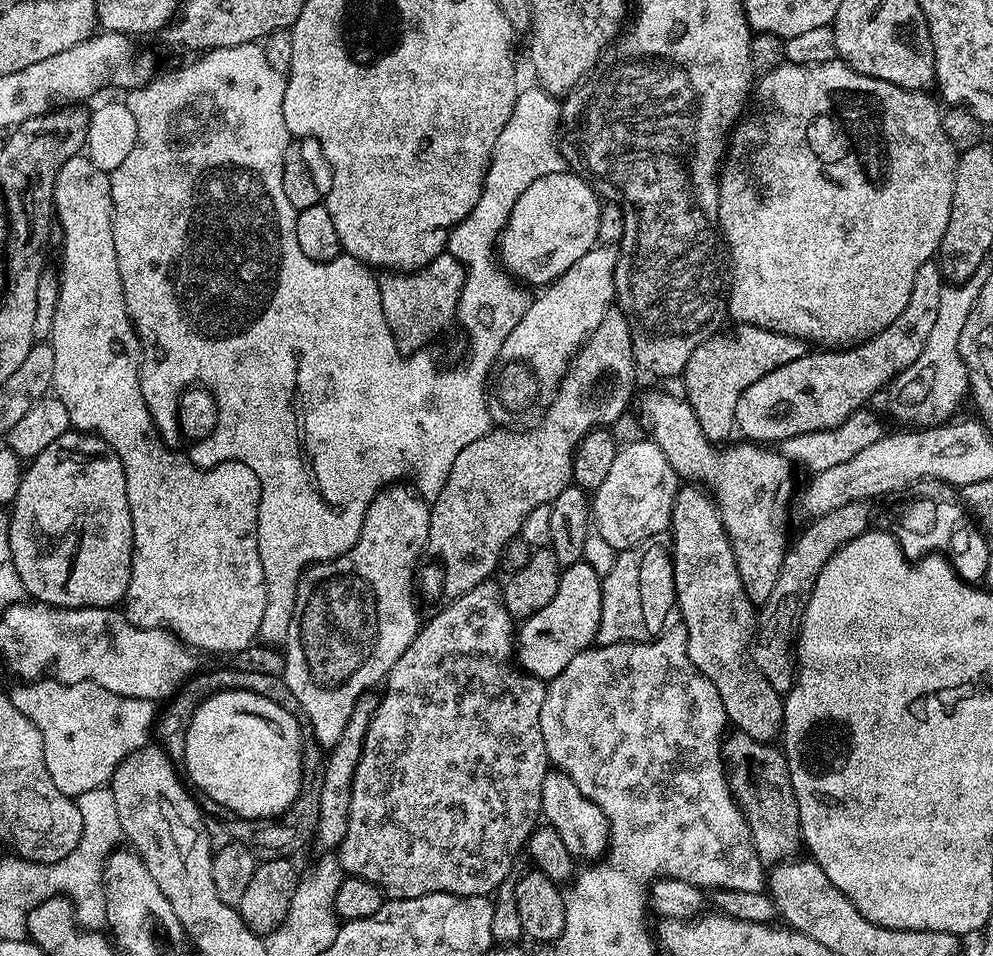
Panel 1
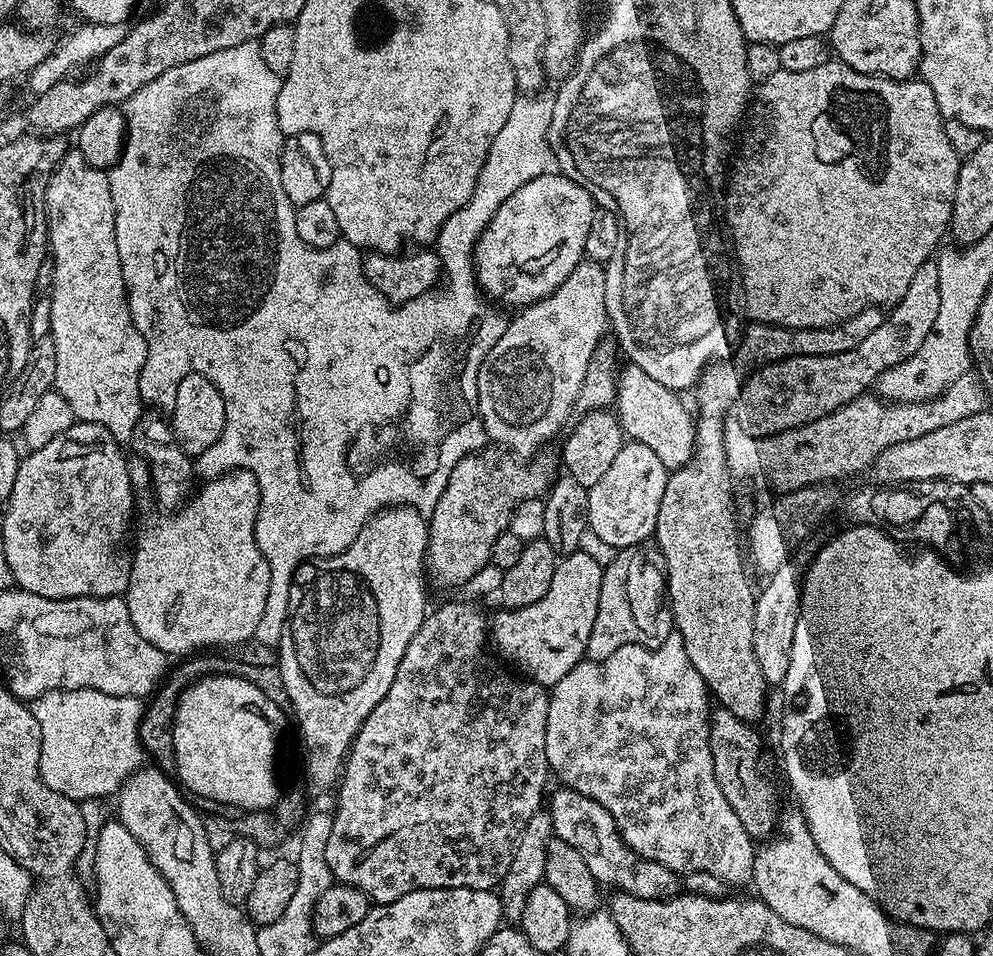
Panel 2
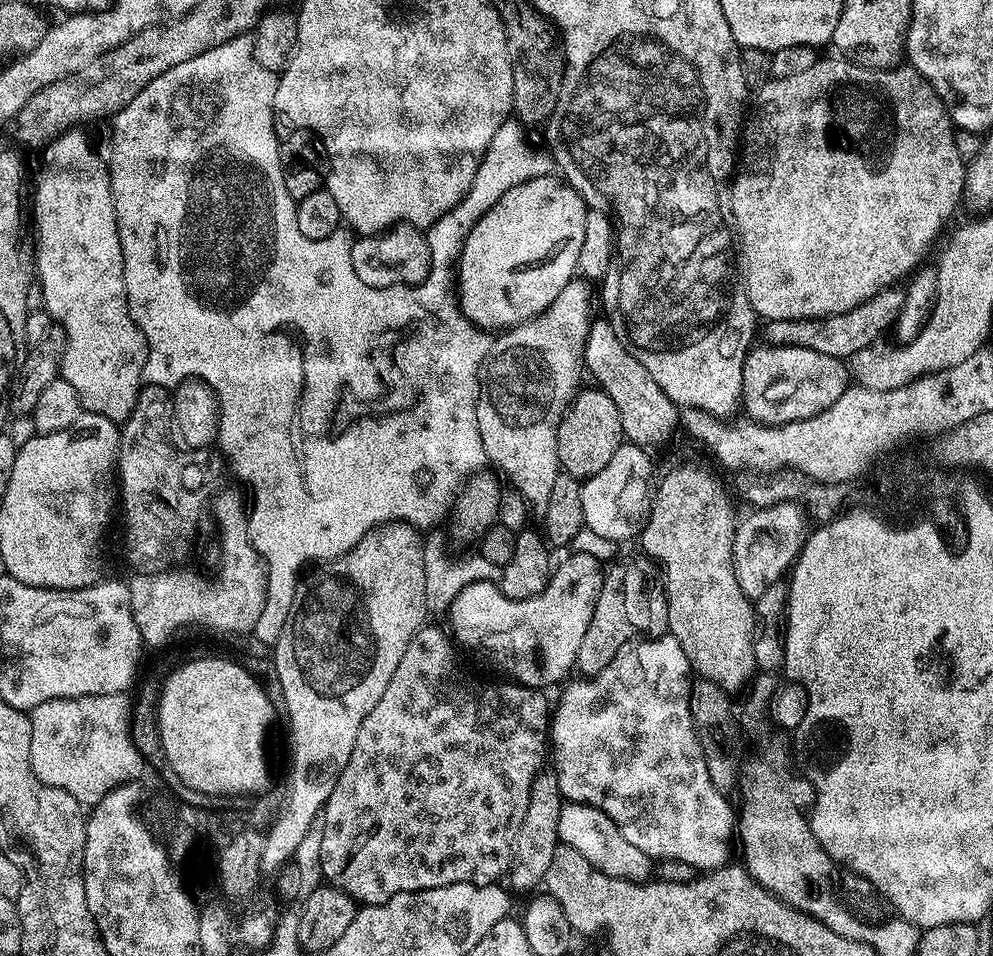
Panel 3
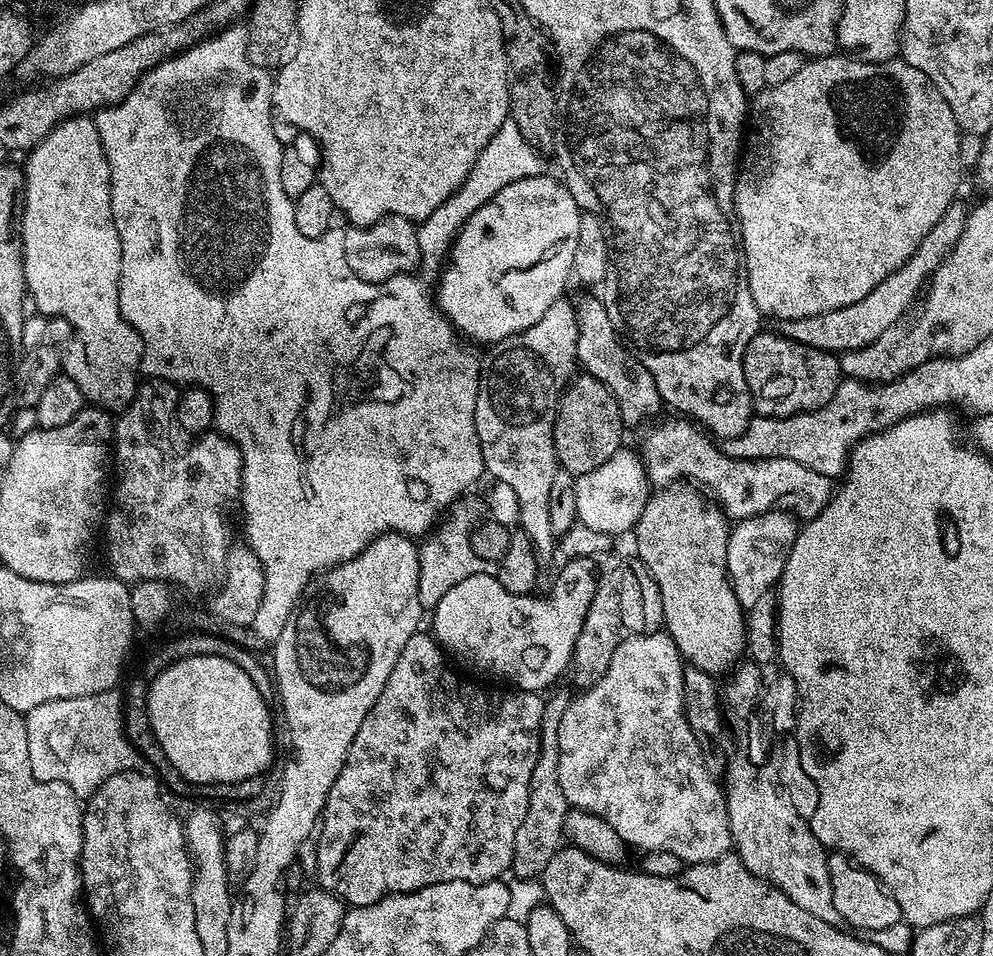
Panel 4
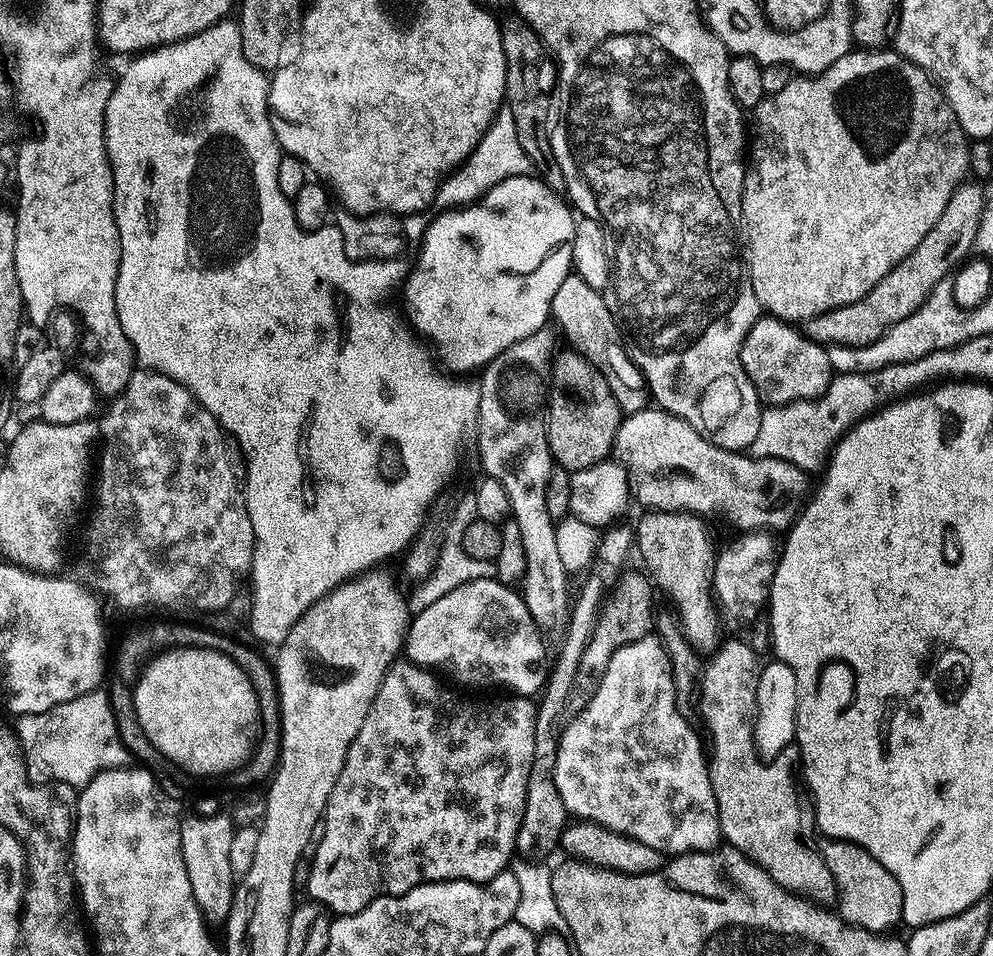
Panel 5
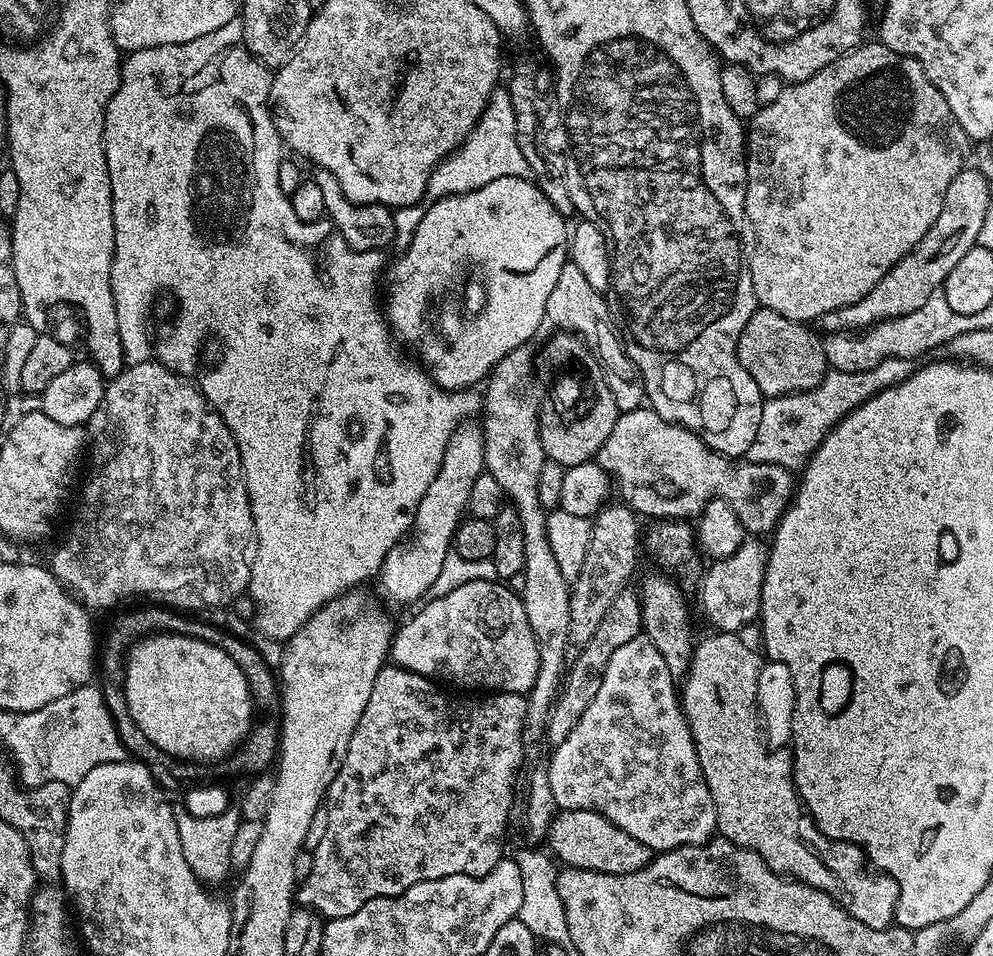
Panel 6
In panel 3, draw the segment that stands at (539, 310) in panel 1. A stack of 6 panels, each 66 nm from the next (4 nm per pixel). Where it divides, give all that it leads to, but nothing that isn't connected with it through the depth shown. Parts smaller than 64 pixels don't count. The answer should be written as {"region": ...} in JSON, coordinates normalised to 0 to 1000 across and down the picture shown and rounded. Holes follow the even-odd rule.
{"region":[[[588,291],[570,295],[570,299],[566,299],[566,308],[562,308],[562,312],[558,312],[558,316],[554,316],[548,326],[505,346],[496,355],[495,364],[483,384],[479,428],[481,450],[485,454],[485,467],[491,476],[491,485],[506,498],[508,494],[507,501],[512,501],[516,505],[513,507],[528,518],[533,532],[540,538],[547,538],[550,533],[558,500],[566,494],[562,483],[562,446],[585,405],[584,392],[587,394],[590,389],[588,363],[598,334],[595,299]]]}

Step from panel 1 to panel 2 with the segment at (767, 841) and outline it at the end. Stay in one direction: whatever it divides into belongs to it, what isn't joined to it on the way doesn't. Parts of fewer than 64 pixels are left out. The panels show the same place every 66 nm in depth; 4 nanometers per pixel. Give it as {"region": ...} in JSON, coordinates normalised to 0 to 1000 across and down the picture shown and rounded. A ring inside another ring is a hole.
{"region":[[[724,738],[716,742],[713,750],[713,771],[715,772],[715,789],[719,801],[719,814],[723,818],[723,826],[727,826],[731,839],[735,839],[735,847],[743,851],[743,860],[756,874],[758,880],[768,881],[780,871],[788,853],[785,833],[765,796],[765,770],[752,753],[735,747],[735,743]]]}

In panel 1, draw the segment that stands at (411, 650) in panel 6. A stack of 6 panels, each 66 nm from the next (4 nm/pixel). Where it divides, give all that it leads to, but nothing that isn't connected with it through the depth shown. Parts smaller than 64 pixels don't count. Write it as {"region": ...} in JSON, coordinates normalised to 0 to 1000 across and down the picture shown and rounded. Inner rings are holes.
{"region":[[[576,590],[567,595],[562,609],[562,621],[523,654],[518,665],[518,690],[527,702],[549,713],[557,711],[570,697],[574,688],[600,674],[602,655],[606,646],[606,605],[593,590]]]}

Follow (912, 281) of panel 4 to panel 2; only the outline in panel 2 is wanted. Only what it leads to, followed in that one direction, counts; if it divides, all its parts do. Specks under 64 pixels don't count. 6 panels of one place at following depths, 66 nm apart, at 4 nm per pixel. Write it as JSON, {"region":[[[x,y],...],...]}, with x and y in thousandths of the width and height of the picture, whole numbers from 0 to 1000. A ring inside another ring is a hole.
{"region":[[[889,321],[873,322],[860,328],[860,333],[854,333],[852,337],[831,343],[793,343],[782,339],[757,337],[754,338],[754,343],[752,340],[748,344],[747,355],[744,357],[739,377],[745,381],[764,383],[778,377],[804,374],[805,372],[835,372],[836,370],[855,368],[863,364],[876,349],[880,349],[880,345],[884,345],[884,341],[888,341],[891,329]]]}

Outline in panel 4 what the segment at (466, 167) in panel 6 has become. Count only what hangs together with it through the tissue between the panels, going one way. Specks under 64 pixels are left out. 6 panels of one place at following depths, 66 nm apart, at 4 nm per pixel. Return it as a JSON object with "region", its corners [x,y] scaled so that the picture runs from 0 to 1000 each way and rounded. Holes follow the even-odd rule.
{"region":[[[515,123],[506,128],[502,140],[497,140],[497,144],[489,149],[485,161],[481,161],[481,169],[477,169],[477,178],[473,178],[469,190],[465,190],[459,202],[445,215],[441,215],[441,220],[437,220],[433,228],[425,231],[426,267],[428,269],[431,267],[440,278],[446,277],[460,243],[465,241],[465,236],[473,228],[473,224],[477,224],[477,220],[485,220],[485,215],[489,215],[489,211],[493,211],[493,207],[497,207],[502,199],[514,195],[514,190],[549,183],[548,167],[544,163],[547,162],[541,156],[535,155],[530,144],[526,144],[526,136],[522,136],[522,132]]]}

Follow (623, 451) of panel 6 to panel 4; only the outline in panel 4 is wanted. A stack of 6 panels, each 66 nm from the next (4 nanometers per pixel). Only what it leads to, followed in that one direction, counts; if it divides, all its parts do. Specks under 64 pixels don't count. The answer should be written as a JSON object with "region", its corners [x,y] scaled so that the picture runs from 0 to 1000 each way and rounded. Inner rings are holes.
{"region":[[[666,438],[664,441],[658,442],[656,447],[652,449],[654,452],[645,460],[642,472],[645,480],[649,483],[649,490],[653,494],[654,507],[676,508],[688,502],[693,504],[706,502],[706,504],[710,506],[708,509],[715,516],[716,522],[729,532],[730,540],[737,546],[779,535],[793,536],[799,541],[813,546],[819,544],[821,540],[838,524],[840,514],[839,499],[824,496],[820,492],[816,492],[814,487],[808,487],[808,483],[796,483],[794,479],[743,481],[739,477],[734,477],[732,472],[725,470],[724,473],[724,471],[721,470],[722,461],[718,459],[716,455],[706,451],[696,438],[681,438],[685,439]]]}

